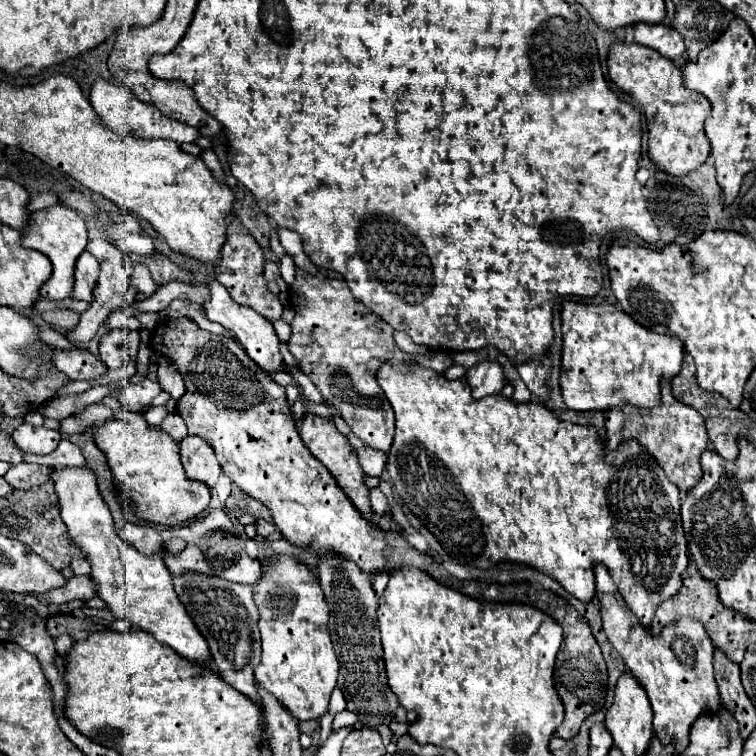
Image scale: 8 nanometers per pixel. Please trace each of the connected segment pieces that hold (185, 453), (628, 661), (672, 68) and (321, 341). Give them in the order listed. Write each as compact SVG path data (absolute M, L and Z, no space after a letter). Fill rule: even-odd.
M187 436L185 440L181 440L181 460L189 480L203 482L209 488L215 486L221 474L221 466L215 458L215 452L205 440L201 440L199 436Z
M595 566L595 576L597 576L597 600L601 602L601 618L603 618L603 630L613 644L613 648L621 654L627 670L633 674L633 678L643 686L647 692L647 698L653 708L653 726L655 726L655 736L661 740L661 744L675 744L675 754L681 754L689 746L689 728L691 724L705 714L707 710L719 710L721 708L721 698L717 692L717 684L713 678L713 652L715 646L711 644L711 638L703 630L703 624L699 620L681 620L679 624L667 626L661 636L653 636L647 632L639 620L633 616L633 612L627 608L623 602L615 582L611 580L609 572L605 566Z
M617 42L609 50L609 76L615 86L629 94L643 108L649 126L649 158L669 176L685 176L697 170L709 158L709 140L703 122L711 114L711 104L685 88L683 74L673 60L635 42Z
M297 270L289 296L291 308L295 310L289 352L297 360L299 368L315 382L323 398L341 412L343 420L351 426L357 438L375 450L389 452L395 434L395 416L387 396L377 384L379 368L389 362L419 364L423 368L443 372L453 364L453 360L443 350L435 350L427 356L409 356L401 352L393 342L393 328L362 302L355 300L342 279L325 278L323 272L309 276Z

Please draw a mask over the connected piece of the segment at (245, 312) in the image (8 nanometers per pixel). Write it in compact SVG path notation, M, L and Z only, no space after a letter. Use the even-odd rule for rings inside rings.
M209 278L205 282L205 286L209 288L209 300L205 300L201 304L201 308L205 310L205 316L211 322L217 322L217 324L225 326L227 330L231 330L237 336L237 340L245 346L245 350L251 356L251 360L259 364L261 370L265 370L269 374L271 372L287 372L285 364L283 364L283 358L279 354L279 338L275 334L273 324L267 318L259 316L255 310L251 310L247 306L241 306L241 304L235 304L235 300L231 300L229 292L215 278Z

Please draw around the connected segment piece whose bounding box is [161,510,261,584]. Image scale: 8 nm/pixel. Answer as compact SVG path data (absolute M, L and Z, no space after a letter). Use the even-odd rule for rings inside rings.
M213 510L203 518L193 520L191 524L183 528L167 528L161 532L163 540L167 538L183 538L187 540L187 548L179 554L163 554L163 562L169 568L173 576L179 576L187 570L193 572L203 572L203 574L217 574L229 582L239 582L239 584L255 584L261 576L261 564L259 560L253 560L247 550L245 550L245 540L241 532L233 530L233 522L223 510ZM239 534L239 536L233 536Z

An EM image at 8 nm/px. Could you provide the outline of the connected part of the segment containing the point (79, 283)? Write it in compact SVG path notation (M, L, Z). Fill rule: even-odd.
M83 252L75 264L75 288L71 298L91 302L97 276L99 276L99 262L89 252Z

